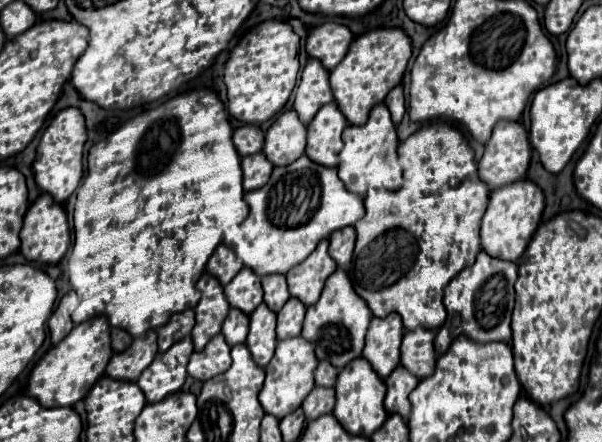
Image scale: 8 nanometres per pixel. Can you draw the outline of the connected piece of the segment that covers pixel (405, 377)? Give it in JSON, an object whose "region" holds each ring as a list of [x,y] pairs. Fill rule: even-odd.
{"region":[[[397,366],[387,378],[387,396],[385,396],[385,408],[389,414],[401,414],[403,418],[409,416],[411,404],[409,404],[409,392],[419,384],[419,380],[405,370],[403,366]]]}

